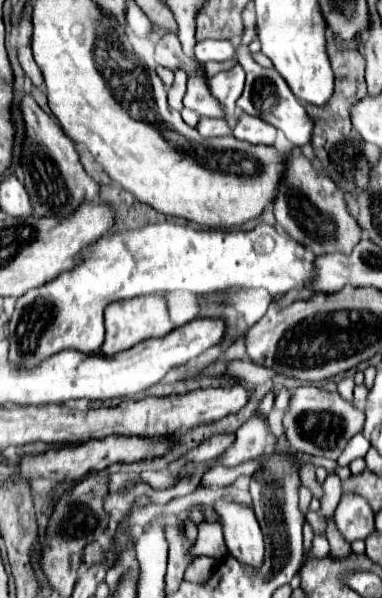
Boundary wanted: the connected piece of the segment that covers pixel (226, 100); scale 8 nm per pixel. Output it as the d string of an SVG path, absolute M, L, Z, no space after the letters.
M236 64L228 72L220 72L212 78L208 78L208 88L212 96L224 106L226 120L230 120L236 112L236 100L240 98L244 90L244 70L240 64Z

